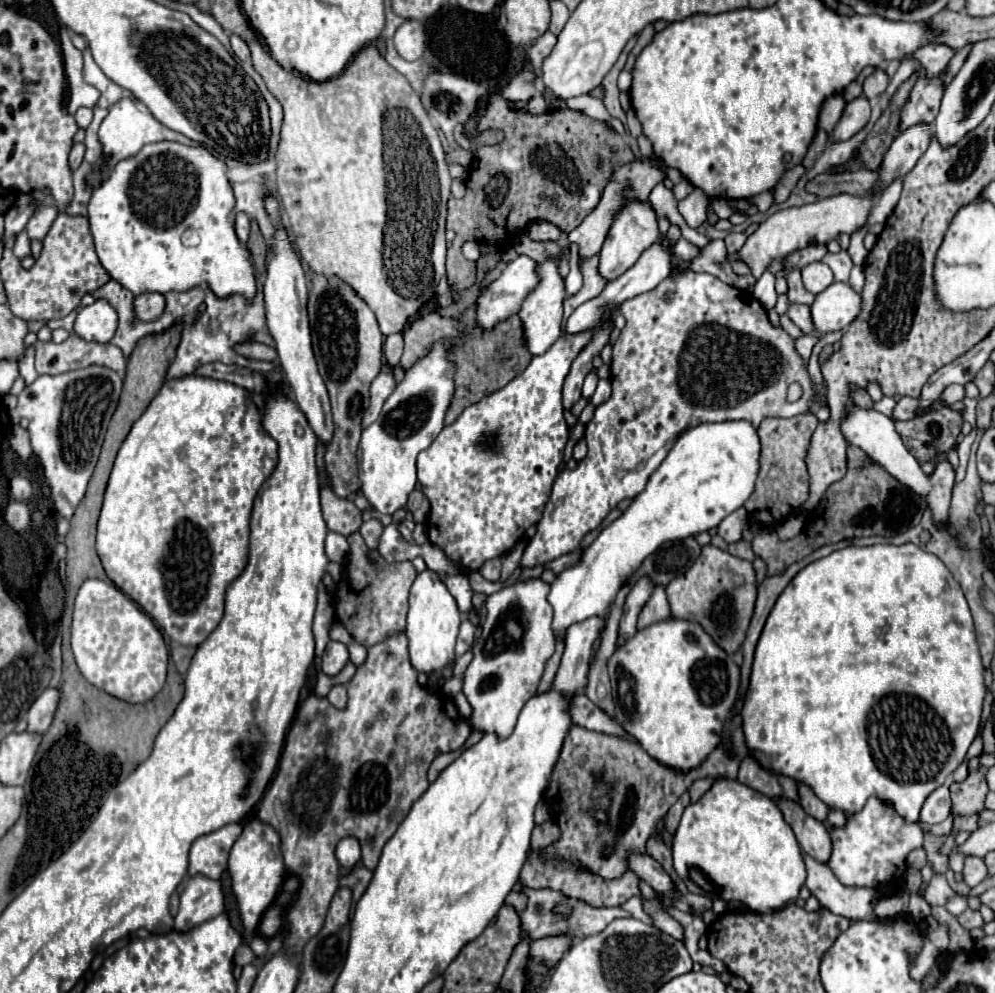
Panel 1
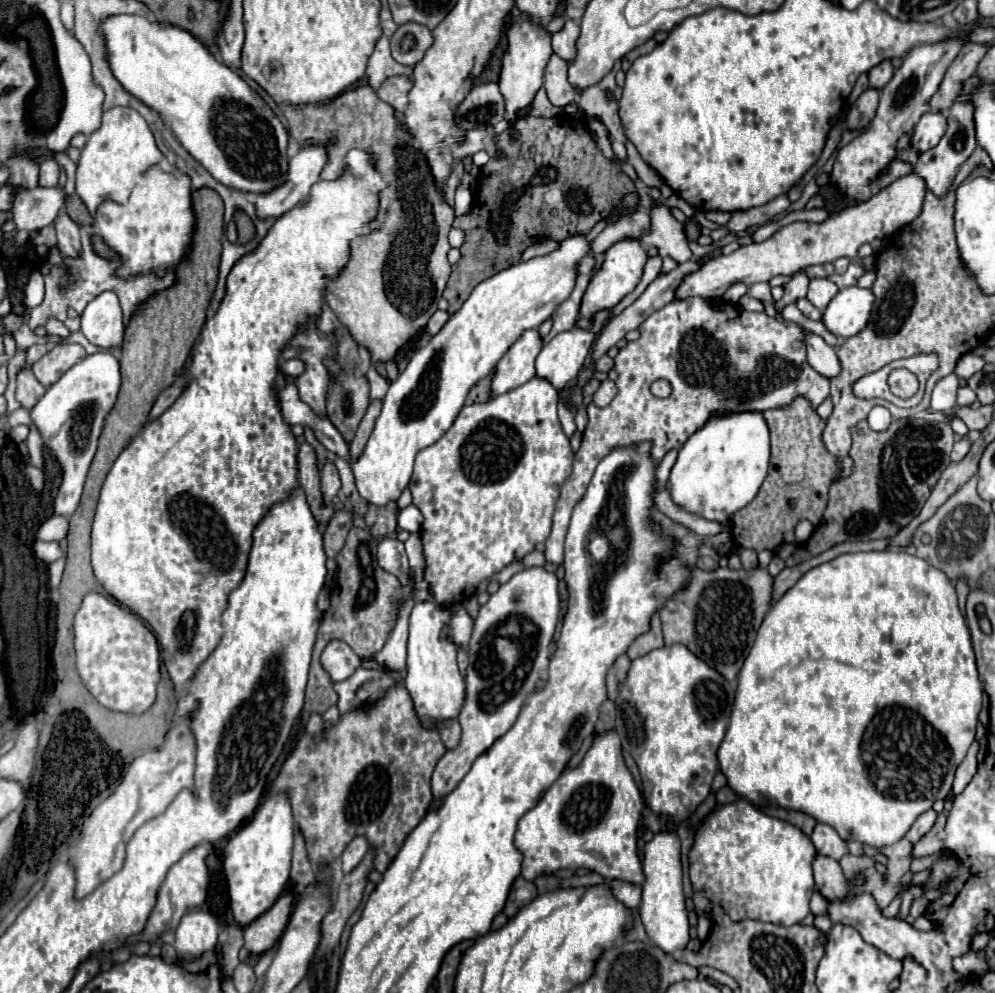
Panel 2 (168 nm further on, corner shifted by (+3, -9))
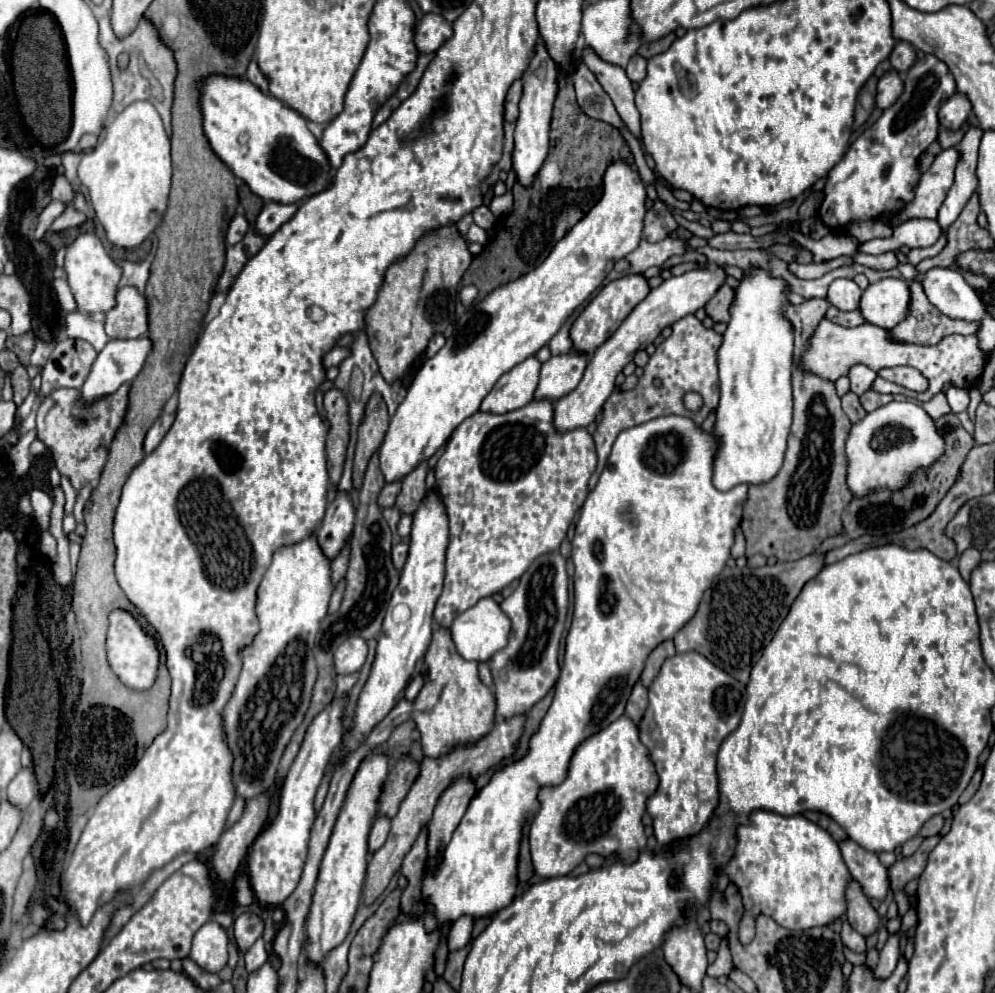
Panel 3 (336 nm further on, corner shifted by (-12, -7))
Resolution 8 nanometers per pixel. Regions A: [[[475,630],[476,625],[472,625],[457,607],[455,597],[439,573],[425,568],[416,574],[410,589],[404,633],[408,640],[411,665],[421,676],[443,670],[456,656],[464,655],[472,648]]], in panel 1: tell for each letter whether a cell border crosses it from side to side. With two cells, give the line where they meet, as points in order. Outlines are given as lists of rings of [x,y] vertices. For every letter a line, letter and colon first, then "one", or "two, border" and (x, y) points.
A: two, border (464, 616), (459, 624), (455, 640), (454, 652), (456, 655)

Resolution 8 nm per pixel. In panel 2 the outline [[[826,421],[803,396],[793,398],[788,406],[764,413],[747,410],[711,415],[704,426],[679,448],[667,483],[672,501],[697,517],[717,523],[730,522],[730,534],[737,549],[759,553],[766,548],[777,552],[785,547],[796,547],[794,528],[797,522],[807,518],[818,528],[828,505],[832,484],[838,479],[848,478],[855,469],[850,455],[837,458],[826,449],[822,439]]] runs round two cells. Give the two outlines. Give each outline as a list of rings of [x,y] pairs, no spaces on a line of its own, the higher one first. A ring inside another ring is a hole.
[[[803,396],[793,398],[788,406],[766,410],[763,413],[771,437],[769,469],[756,497],[731,516],[731,537],[737,549],[751,549],[759,553],[768,549],[777,552],[797,546],[794,528],[801,518],[807,518],[819,527],[829,501],[829,490],[838,479],[854,473],[850,455],[837,458],[828,452],[822,434],[826,421]]]
[[[762,412],[713,414],[679,448],[667,489],[679,508],[706,520],[730,522],[737,510],[756,497],[766,478],[770,457],[770,431]]]

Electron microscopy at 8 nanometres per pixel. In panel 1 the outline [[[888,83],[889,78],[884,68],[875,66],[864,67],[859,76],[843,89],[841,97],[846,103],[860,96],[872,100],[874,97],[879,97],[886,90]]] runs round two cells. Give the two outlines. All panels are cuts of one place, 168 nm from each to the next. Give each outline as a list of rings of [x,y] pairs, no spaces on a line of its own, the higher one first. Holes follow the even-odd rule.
[[[875,66],[864,67],[864,69],[861,70],[861,73],[859,73],[859,76],[851,81],[851,83],[849,83],[845,89],[843,89],[841,97],[843,97],[843,100],[846,103],[849,103],[853,101],[853,99],[857,99],[857,97],[862,96],[863,82],[865,82],[866,77],[871,75],[871,73],[874,73],[877,68],[878,67]]]
[[[877,68],[877,70],[867,76],[865,82],[863,82],[862,96],[868,100],[879,97],[879,95],[886,90],[885,88],[888,86],[888,83],[889,78],[884,68]]]

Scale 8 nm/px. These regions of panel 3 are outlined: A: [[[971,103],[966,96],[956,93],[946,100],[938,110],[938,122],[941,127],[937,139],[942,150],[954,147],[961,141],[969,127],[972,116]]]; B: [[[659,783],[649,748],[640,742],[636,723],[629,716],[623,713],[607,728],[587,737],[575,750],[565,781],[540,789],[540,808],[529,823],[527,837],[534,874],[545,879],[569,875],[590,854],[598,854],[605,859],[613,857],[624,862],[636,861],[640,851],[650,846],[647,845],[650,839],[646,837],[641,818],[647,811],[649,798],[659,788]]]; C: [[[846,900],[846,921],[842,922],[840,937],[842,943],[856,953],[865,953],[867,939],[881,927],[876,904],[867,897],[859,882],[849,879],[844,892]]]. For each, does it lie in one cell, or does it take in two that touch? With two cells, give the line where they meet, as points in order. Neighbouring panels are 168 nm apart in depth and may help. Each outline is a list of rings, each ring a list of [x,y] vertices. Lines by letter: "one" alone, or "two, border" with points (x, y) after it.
A: two, border (968, 122), (965, 122), (956, 131), (945, 128), (941, 129)
B: one
C: two, border (846, 921), (860, 934), (866, 936)

